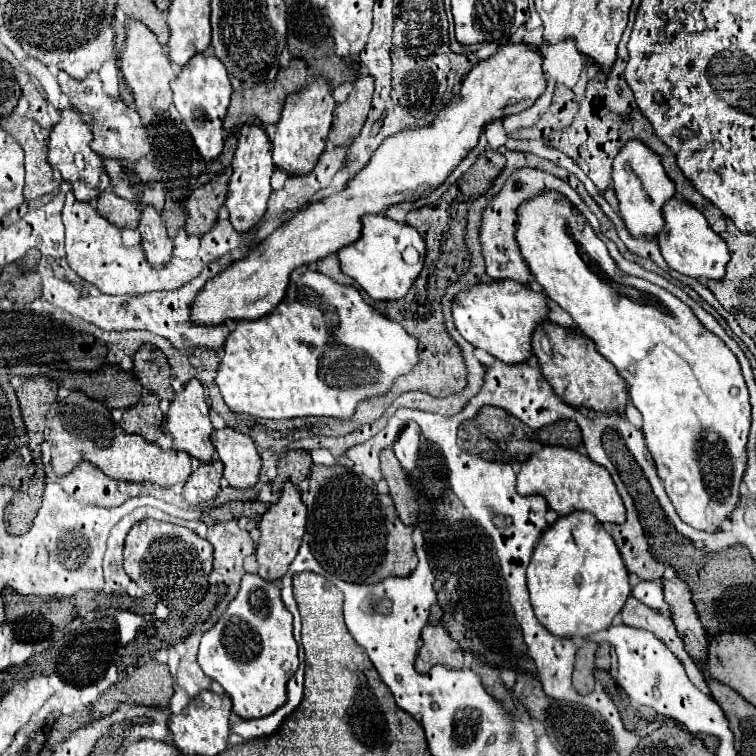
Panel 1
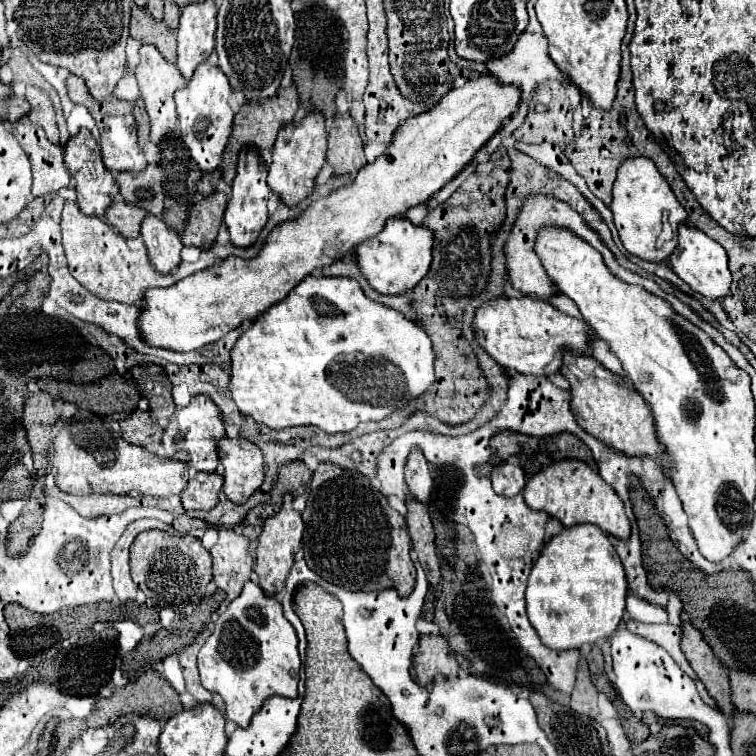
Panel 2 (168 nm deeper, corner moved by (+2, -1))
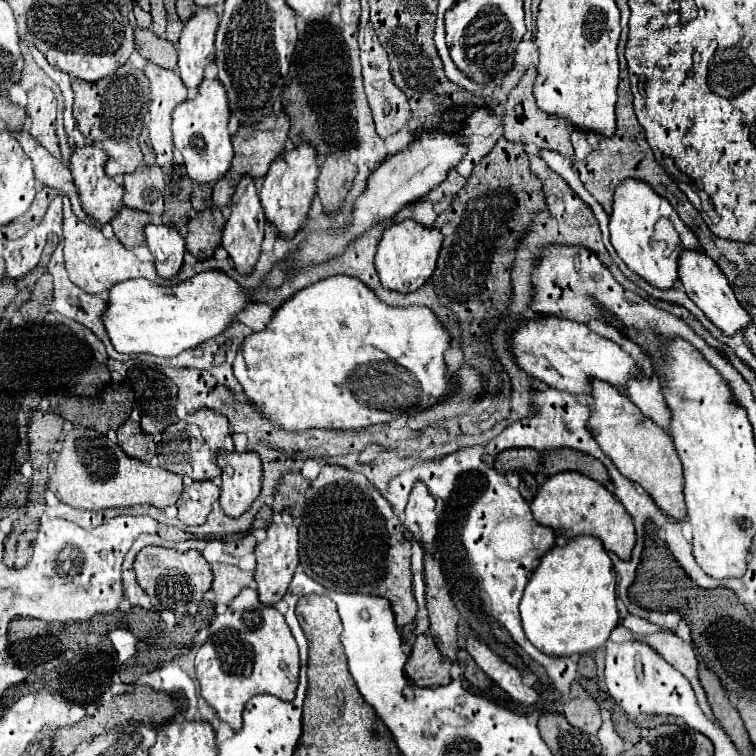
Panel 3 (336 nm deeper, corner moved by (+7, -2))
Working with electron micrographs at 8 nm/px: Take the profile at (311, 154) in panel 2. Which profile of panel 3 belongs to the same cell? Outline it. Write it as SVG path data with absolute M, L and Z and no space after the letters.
M301 143L299 147L285 151L271 163L271 167L263 179L259 197L261 197L261 205L263 205L267 221L275 223L279 233L293 235L303 225L309 205L315 197L317 177L319 177L319 155L309 143Z

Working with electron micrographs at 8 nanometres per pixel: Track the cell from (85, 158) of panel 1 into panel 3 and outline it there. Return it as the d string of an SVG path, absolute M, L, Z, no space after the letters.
M85 145L85 147L75 147L71 155L71 173L73 173L73 183L79 189L79 199L83 205L83 211L91 217L97 219L101 225L109 223L111 217L117 215L117 209L121 205L121 197L125 189L115 183L107 173L105 173L105 161L107 153L101 147L95 145Z

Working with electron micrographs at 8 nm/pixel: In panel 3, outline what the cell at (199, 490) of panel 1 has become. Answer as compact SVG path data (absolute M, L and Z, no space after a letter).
M193 481L177 499L179 521L187 525L201 525L219 499L219 487L213 481Z

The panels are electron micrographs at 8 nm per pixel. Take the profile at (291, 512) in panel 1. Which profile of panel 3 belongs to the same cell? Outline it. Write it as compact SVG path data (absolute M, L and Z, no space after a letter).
M285 509L281 511L281 521L271 523L267 527L267 537L265 541L257 543L255 547L255 557L257 557L257 567L255 567L255 581L257 581L257 593L261 603L265 605L275 605L287 591L289 581L295 573L295 567L299 563L299 553L297 553L297 527L293 523L291 513Z

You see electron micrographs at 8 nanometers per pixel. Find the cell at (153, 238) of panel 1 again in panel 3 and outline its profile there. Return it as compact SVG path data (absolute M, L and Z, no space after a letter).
M149 223L145 225L145 243L155 257L157 273L163 279L173 279L183 265L183 255L185 255L183 237L167 225Z

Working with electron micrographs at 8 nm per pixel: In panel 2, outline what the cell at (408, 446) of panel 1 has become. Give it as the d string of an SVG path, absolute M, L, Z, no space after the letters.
M412 450L408 462L406 462L406 484L414 500L428 504L432 494L432 476L428 470L428 462L422 456L420 450Z

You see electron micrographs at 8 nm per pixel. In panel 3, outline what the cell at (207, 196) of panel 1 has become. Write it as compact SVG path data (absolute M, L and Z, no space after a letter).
M219 207L199 211L187 223L187 235L185 235L187 251L197 259L211 257L215 247L221 243L223 223L225 223L225 215Z

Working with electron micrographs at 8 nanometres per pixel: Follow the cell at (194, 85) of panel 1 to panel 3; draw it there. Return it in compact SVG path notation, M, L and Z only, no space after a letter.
M203 79L197 87L197 97L193 101L179 103L173 111L173 143L183 153L187 175L195 183L213 183L225 175L231 167L233 147L227 129L229 121L229 99L225 99L225 89L219 79Z

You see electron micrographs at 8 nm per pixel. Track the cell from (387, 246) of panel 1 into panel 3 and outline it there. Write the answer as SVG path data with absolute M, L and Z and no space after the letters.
M405 219L403 223L389 227L383 233L375 253L375 269L377 269L381 285L385 289L399 291L399 293L411 293L419 289L431 277L435 269L441 243L443 243L443 235L437 229L423 227L413 219Z

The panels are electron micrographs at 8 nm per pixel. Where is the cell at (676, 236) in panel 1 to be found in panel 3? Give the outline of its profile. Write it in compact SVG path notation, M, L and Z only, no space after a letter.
M681 251L681 259L679 259L679 281L683 283L685 293L689 295L689 299L725 333L725 335L733 335L735 331L745 329L751 323L751 317L747 311L743 311L743 307L737 303L733 289L729 287L725 273L717 267L717 263L713 263L713 259L709 259L709 255L703 255L703 251Z

